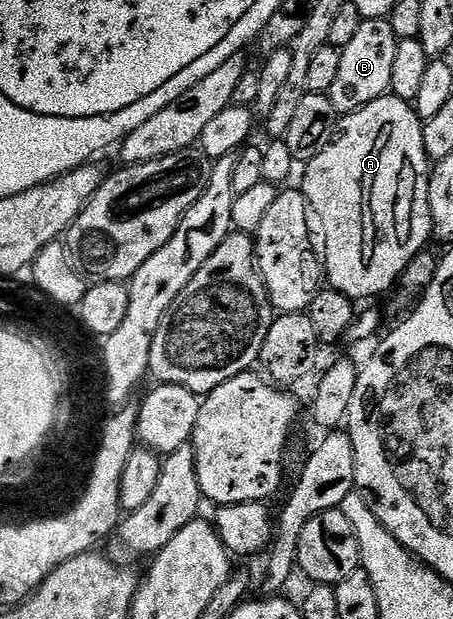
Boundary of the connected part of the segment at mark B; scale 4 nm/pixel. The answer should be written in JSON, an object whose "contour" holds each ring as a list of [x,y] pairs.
{"contour":[[[390,18],[364,19],[349,45],[340,50],[337,77],[329,92],[336,113],[340,116],[350,115],[390,92],[393,60],[397,57],[399,40]]]}

